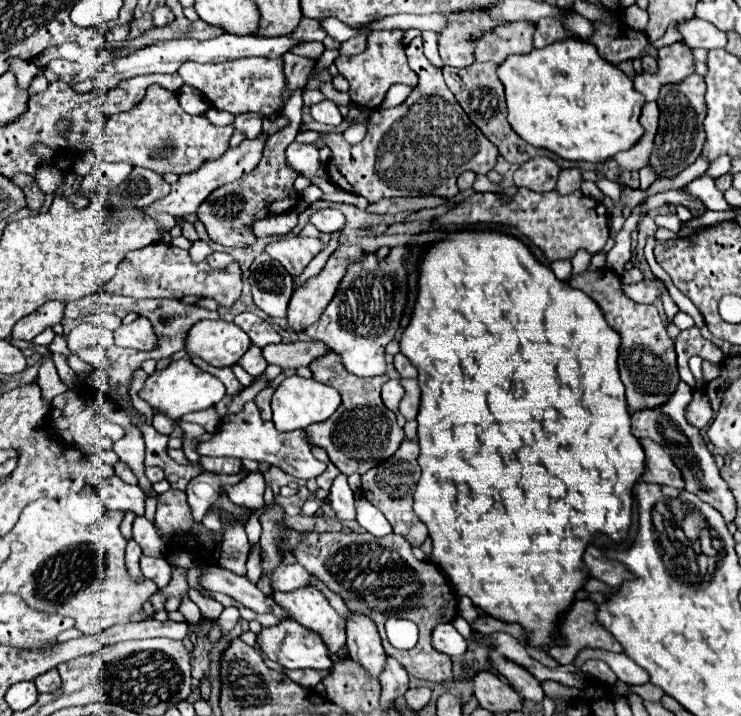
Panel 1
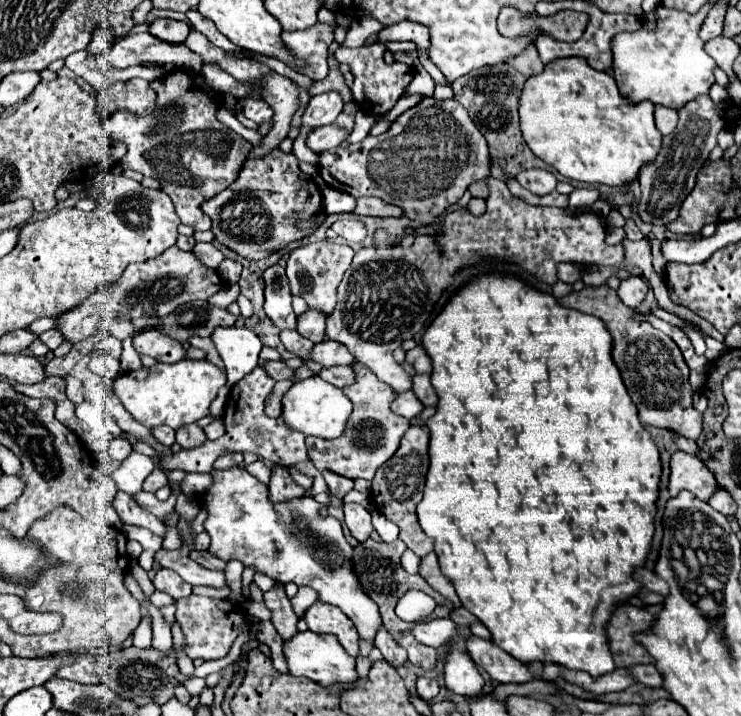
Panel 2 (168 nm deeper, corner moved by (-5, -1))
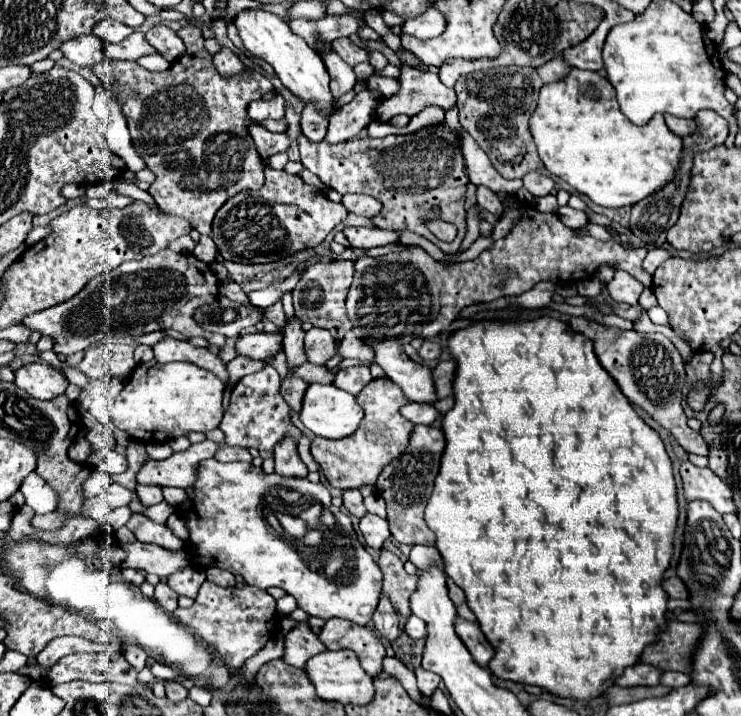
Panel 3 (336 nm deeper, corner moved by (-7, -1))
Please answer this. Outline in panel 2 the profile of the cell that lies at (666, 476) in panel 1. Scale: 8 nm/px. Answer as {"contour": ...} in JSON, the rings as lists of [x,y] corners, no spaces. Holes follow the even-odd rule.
{"contour":[[[674,453],[670,459],[670,495],[676,497],[680,491],[690,491],[694,493],[700,501],[708,501],[716,491],[718,485],[714,481],[712,471],[696,459],[694,455],[688,453]]]}

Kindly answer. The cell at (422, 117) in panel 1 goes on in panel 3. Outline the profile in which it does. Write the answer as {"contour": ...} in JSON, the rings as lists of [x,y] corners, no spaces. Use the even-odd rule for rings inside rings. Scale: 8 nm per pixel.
{"contour":[[[448,123],[432,125],[428,129],[418,129],[418,131],[408,133],[408,135],[388,135],[382,139],[366,137],[366,139],[352,139],[352,141],[338,143],[338,145],[328,145],[326,141],[312,143],[302,133],[298,135],[298,149],[300,149],[302,165],[308,171],[312,171],[314,175],[318,175],[324,185],[328,185],[330,189],[336,189],[342,195],[362,193],[362,195],[376,197],[382,203],[380,215],[372,219],[376,227],[388,229],[388,231],[408,229],[412,233],[418,233],[422,237],[430,239],[444,253],[456,253],[464,235],[466,235],[464,193],[466,193],[466,185],[470,183],[470,179],[466,177],[466,165],[464,165],[464,155],[462,155],[460,143],[462,143],[462,139],[460,139],[458,131],[454,131]],[[428,219],[442,219],[442,221],[456,225],[456,229],[458,229],[456,239],[452,243],[440,241],[434,233],[430,233],[430,229],[426,225]]]}

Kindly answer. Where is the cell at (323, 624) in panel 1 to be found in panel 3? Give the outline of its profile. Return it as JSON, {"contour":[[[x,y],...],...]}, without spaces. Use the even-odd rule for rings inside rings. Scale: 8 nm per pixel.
{"contour":[[[332,617],[322,625],[318,637],[328,649],[352,649],[360,659],[362,669],[370,677],[382,671],[382,659],[386,651],[376,633],[368,627],[352,625],[352,621]]]}

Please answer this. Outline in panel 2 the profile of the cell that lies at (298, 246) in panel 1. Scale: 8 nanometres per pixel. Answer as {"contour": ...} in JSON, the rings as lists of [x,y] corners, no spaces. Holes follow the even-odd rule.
{"contour":[[[318,241],[318,243],[308,243],[300,249],[294,249],[288,257],[286,263],[286,277],[290,283],[290,293],[300,295],[310,309],[320,311],[324,315],[330,315],[336,307],[336,289],[346,273],[346,269],[352,263],[354,251],[340,243],[340,241]]]}

